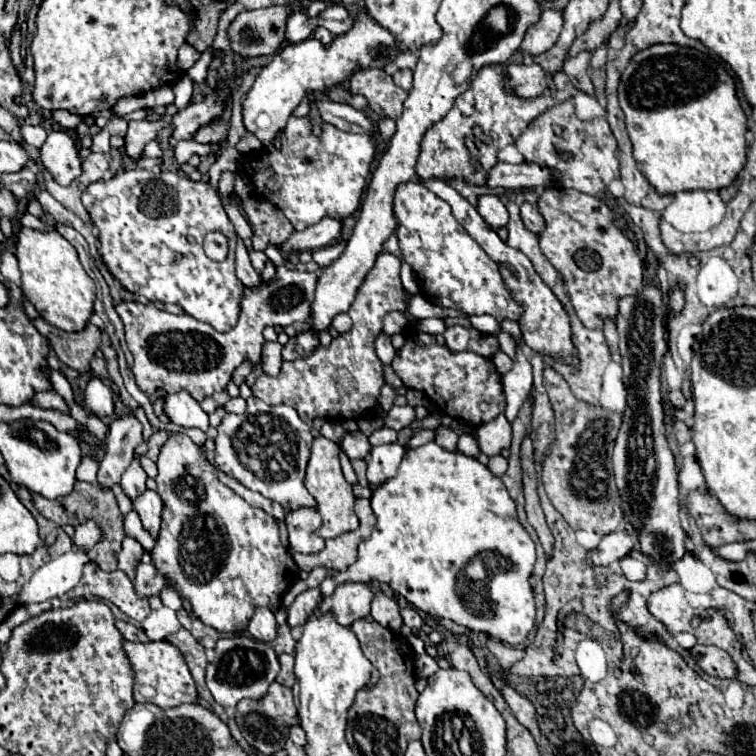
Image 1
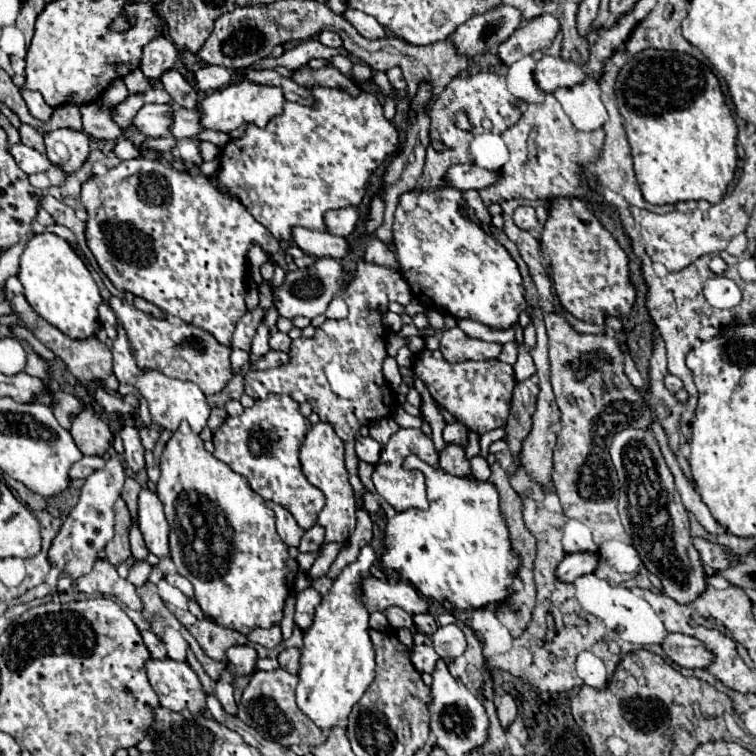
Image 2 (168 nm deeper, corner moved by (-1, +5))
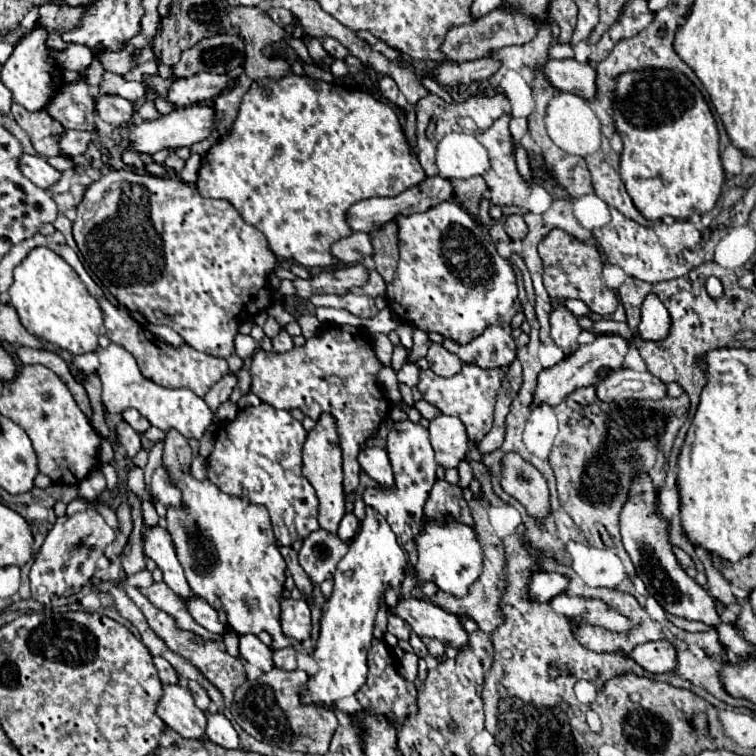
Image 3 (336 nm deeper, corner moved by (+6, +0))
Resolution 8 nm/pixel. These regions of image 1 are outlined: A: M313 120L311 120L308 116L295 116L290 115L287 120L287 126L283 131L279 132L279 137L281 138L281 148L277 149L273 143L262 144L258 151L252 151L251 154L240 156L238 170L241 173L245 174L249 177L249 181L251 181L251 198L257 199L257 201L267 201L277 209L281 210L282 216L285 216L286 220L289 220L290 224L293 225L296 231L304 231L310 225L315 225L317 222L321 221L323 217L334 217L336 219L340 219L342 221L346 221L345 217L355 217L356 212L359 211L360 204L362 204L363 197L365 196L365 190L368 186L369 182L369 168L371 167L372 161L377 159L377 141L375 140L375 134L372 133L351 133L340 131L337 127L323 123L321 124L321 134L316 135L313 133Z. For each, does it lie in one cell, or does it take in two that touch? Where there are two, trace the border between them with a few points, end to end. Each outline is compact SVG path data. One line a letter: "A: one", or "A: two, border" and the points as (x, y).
A: one

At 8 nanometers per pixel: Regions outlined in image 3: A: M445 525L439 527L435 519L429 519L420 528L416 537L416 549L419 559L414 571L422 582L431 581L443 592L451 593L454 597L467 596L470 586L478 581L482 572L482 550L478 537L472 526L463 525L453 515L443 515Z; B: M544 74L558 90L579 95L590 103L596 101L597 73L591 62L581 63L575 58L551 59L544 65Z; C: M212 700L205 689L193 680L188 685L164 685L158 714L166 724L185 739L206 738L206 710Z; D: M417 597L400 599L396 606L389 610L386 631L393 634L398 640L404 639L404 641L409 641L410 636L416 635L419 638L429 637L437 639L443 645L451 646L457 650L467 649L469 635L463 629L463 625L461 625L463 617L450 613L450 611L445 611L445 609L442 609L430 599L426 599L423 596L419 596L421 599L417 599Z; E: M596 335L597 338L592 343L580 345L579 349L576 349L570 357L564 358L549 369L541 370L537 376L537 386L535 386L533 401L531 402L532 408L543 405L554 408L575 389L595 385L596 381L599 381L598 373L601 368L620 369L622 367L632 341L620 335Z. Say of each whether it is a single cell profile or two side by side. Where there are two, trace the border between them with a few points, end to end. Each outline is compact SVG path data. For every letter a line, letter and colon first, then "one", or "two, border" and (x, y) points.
A: one
B: one
C: two, border (186, 687), (194, 703), (204, 712)
D: two, border (389, 613), (399, 616), (410, 627), (413, 634)
E: one

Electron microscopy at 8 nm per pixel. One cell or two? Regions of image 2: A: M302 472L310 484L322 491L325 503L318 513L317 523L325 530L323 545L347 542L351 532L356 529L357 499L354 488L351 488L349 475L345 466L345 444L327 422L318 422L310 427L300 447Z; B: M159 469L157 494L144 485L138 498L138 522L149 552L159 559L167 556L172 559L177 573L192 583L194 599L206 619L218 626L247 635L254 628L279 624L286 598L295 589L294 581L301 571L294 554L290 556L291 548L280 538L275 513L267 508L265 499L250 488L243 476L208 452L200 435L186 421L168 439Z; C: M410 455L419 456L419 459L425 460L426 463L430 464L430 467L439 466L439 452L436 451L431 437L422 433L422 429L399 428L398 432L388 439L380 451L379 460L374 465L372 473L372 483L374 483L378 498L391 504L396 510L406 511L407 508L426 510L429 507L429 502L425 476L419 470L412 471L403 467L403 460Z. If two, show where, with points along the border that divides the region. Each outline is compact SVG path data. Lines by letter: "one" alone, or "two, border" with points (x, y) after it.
A: one
B: two, border (157, 494), (168, 525), (169, 555)
C: one

